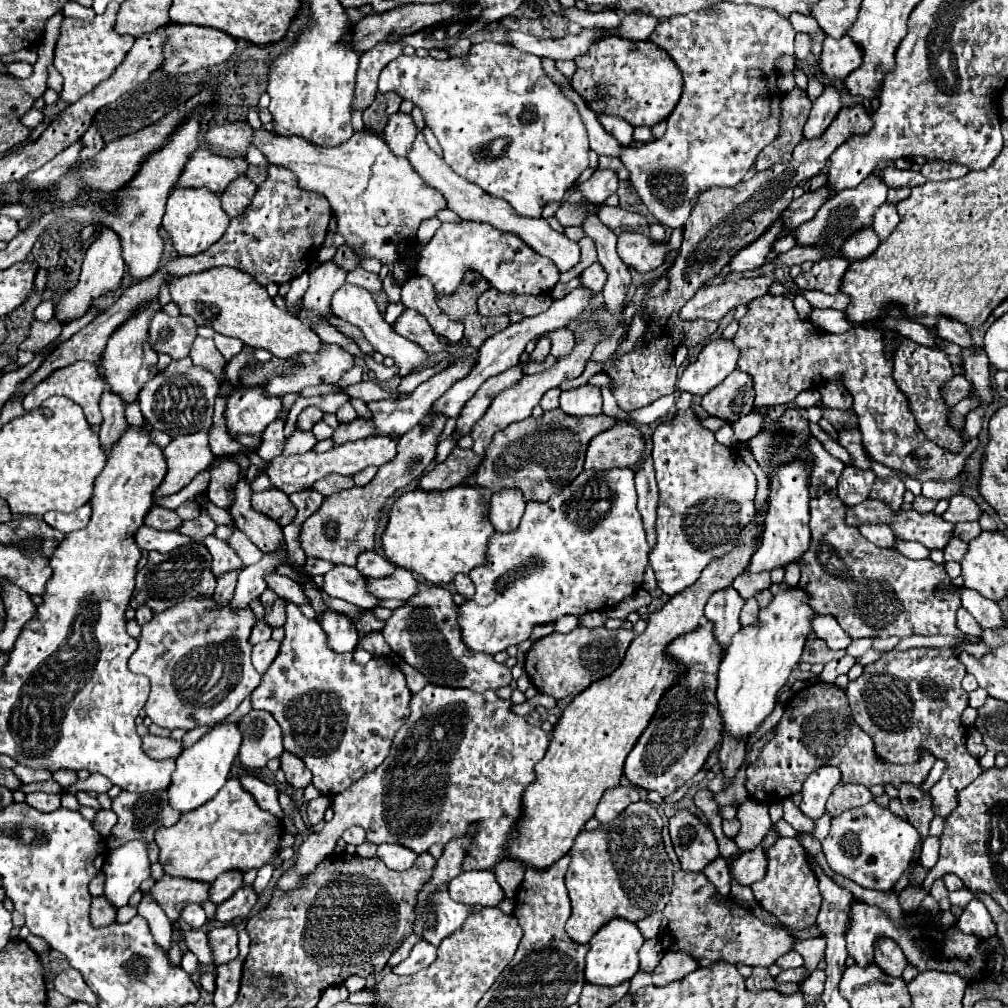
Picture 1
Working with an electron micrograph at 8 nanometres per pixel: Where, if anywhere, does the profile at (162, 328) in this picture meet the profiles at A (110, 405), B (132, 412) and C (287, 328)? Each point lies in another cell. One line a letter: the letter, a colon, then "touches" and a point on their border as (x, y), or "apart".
A: apart
B: apart
C: touches (192, 319)

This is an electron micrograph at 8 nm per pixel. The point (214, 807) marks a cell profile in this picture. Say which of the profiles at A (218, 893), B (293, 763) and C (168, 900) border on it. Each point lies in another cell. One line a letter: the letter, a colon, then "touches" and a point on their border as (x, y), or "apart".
A: touches (227, 871)
B: apart
C: touches (187, 878)

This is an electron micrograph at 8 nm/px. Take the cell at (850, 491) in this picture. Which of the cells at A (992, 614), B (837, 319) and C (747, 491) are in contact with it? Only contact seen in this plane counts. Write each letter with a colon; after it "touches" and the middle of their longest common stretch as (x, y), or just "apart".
A: apart
B: apart
C: apart

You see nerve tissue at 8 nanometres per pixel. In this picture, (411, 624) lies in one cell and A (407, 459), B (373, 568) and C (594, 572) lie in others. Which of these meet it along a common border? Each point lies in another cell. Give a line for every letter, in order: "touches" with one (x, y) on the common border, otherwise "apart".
A: apart
B: apart
C: touches (463, 640)

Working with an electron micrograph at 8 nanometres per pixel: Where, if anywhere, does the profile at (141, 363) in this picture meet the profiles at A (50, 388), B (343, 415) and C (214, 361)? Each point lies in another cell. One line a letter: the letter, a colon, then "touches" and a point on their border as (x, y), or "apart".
A: touches (104, 378)
B: apart
C: apart

